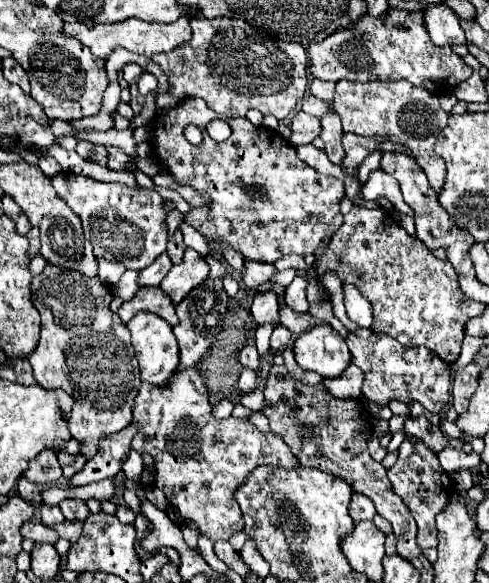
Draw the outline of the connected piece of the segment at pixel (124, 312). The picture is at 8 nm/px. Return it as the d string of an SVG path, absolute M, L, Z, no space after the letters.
M140 288L138 294L124 302L118 310L118 316L122 318L122 322L126 324L136 312L152 312L152 314L158 314L160 318L164 318L168 324L176 326L178 324L178 316L174 312L174 304L170 300L168 294L164 294L160 288Z

